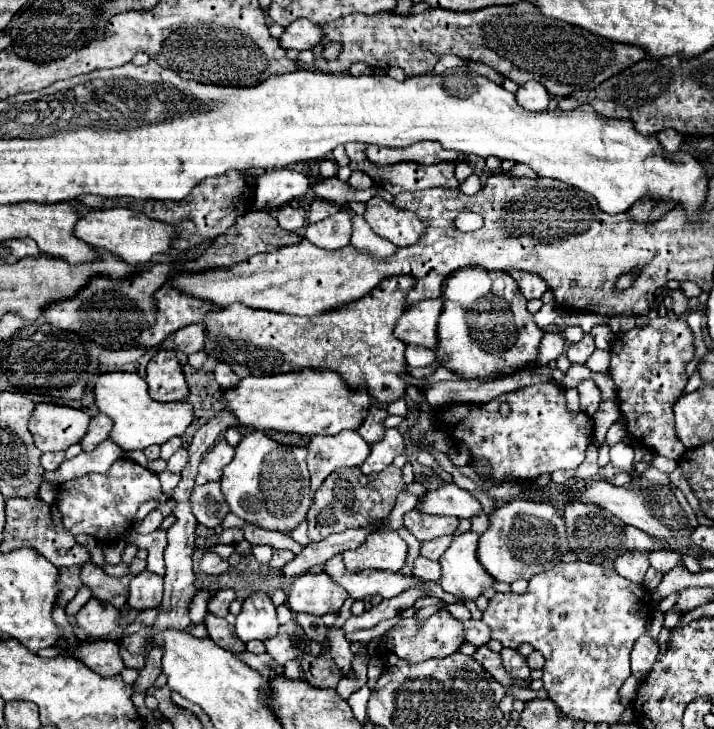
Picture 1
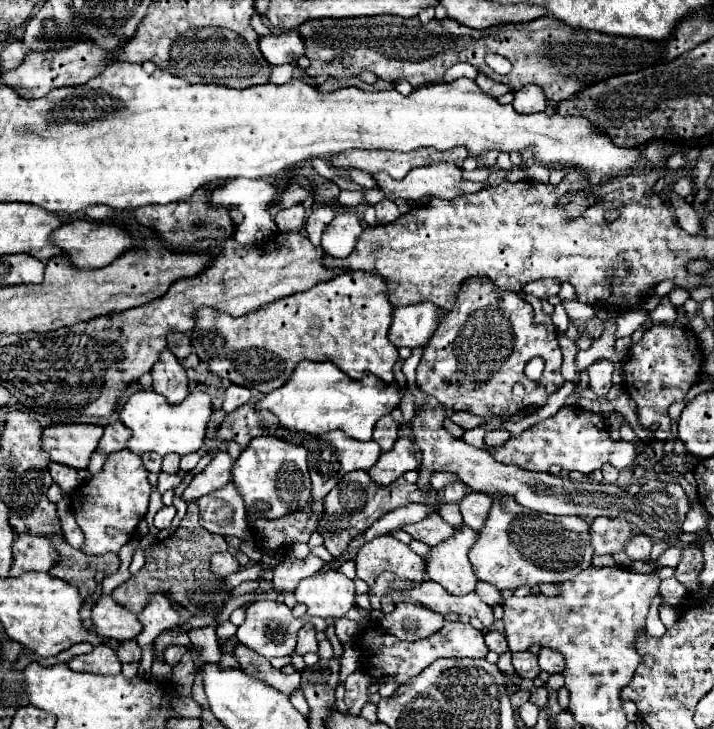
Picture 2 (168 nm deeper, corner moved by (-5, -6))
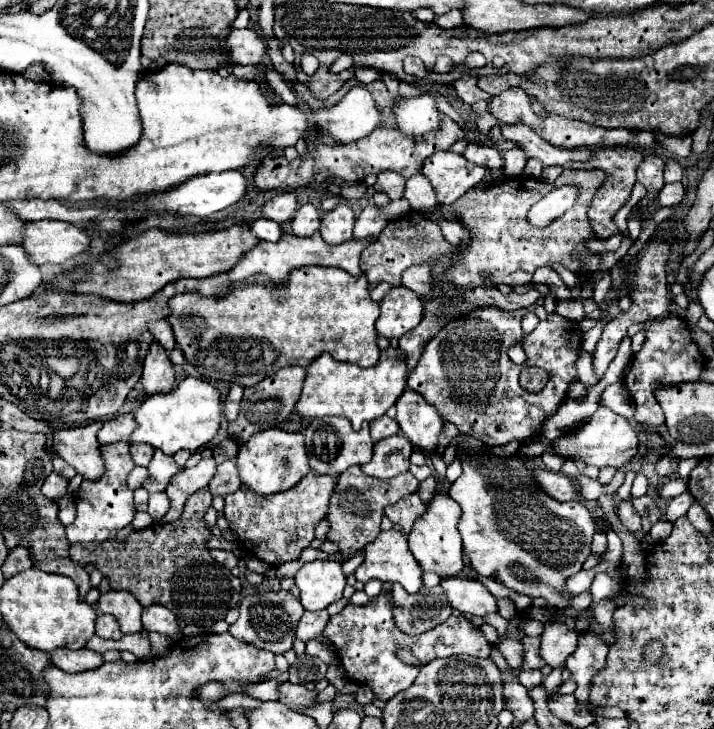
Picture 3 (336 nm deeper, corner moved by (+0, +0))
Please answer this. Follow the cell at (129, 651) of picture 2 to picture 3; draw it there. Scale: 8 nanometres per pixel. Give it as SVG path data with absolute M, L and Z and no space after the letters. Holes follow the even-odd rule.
M100 614L98 620L96 620L96 634L100 638L110 638L110 640L120 640L122 634L120 634L120 628L116 626L116 620L108 614Z

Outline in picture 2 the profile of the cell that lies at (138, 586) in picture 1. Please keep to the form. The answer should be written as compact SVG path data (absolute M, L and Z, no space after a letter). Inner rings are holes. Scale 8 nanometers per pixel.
M153 594L151 602L139 614L139 620L143 624L143 632L135 638L137 644L143 650L139 676L151 678L151 660L153 660L151 658L151 648L153 648L153 640L161 632L165 632L165 628L173 628L173 626L181 624L181 618L179 618L179 614L173 610L173 606L169 604L169 600L163 594Z

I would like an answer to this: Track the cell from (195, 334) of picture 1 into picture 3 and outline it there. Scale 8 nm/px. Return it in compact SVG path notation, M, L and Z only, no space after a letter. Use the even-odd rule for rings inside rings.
M168 320L150 322L150 324L148 324L148 330L152 332L152 336L154 336L168 352L176 346L176 338L174 338L174 332L172 332L172 326L170 326Z

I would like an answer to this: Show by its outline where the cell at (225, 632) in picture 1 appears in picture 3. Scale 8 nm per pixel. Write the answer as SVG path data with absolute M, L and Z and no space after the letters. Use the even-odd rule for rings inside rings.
M292 682L278 684L278 700L284 702L286 706L296 708L296 710L298 708L310 708L310 706L314 706L314 698L316 698L316 692L308 690L306 686L292 684Z

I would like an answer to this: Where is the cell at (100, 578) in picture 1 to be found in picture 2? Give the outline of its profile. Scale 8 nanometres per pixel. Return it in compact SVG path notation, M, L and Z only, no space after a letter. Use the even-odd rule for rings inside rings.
M191 502L187 508L187 516L179 524L179 528L169 538L159 540L159 542L155 542L155 546L145 549L144 567L137 573L137 576L129 578L123 586L113 590L111 596L121 606L131 606L131 608L143 606L145 608L145 602L149 602L147 592L149 594L165 594L165 596L171 596L171 602L181 604L193 616L215 614L215 618L217 618L219 608L227 600L233 598L231 596L233 588L229 588L225 584L225 578L211 572L209 562L211 562L213 554L225 552L225 550L227 550L227 542L223 540L223 536L213 536L211 532L205 532L205 528L201 528L199 506L197 506L197 502Z

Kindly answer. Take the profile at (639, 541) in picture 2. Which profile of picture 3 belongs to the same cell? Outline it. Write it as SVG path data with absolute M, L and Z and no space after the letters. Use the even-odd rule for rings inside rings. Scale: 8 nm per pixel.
M624 500L624 502L620 504L620 508L618 508L618 518L620 518L622 526L624 526L628 532L632 532L632 534L636 534L636 532L640 532L640 530L642 530L640 516L638 516L638 514L636 514L636 510L632 508L630 500Z

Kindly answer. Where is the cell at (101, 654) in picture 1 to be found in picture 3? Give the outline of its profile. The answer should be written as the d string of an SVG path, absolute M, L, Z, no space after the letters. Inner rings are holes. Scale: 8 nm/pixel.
M60 648L50 652L50 662L58 668L62 668L64 672L84 672L84 670L92 670L104 664L102 654L92 652L88 648L80 648L80 650L70 650L70 648Z

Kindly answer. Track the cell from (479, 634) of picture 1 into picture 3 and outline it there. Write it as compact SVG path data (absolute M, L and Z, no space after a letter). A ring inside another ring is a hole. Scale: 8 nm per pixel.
M502 638L500 642L494 644L496 650L500 650L500 654L506 658L508 666L510 668L520 668L520 662L522 662L522 646L520 646L520 640L514 640L514 638Z

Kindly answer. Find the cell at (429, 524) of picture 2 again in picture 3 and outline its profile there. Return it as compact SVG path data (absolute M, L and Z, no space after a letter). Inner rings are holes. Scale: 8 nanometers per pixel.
M410 494L408 498L402 498L400 502L388 506L386 516L406 532L412 530L416 518L420 518L426 512L426 504L420 500L418 494Z

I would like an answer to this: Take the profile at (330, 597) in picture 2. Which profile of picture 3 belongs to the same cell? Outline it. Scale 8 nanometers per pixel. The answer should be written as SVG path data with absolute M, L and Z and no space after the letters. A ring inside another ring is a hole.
M314 560L304 564L294 580L300 588L300 602L310 612L324 610L328 604L340 600L346 586L340 562L332 560Z

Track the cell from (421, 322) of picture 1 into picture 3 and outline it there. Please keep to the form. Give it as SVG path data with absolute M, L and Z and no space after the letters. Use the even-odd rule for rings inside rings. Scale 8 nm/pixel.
M392 288L380 302L380 318L376 330L386 338L400 338L402 334L416 328L422 320L424 302L408 288Z

